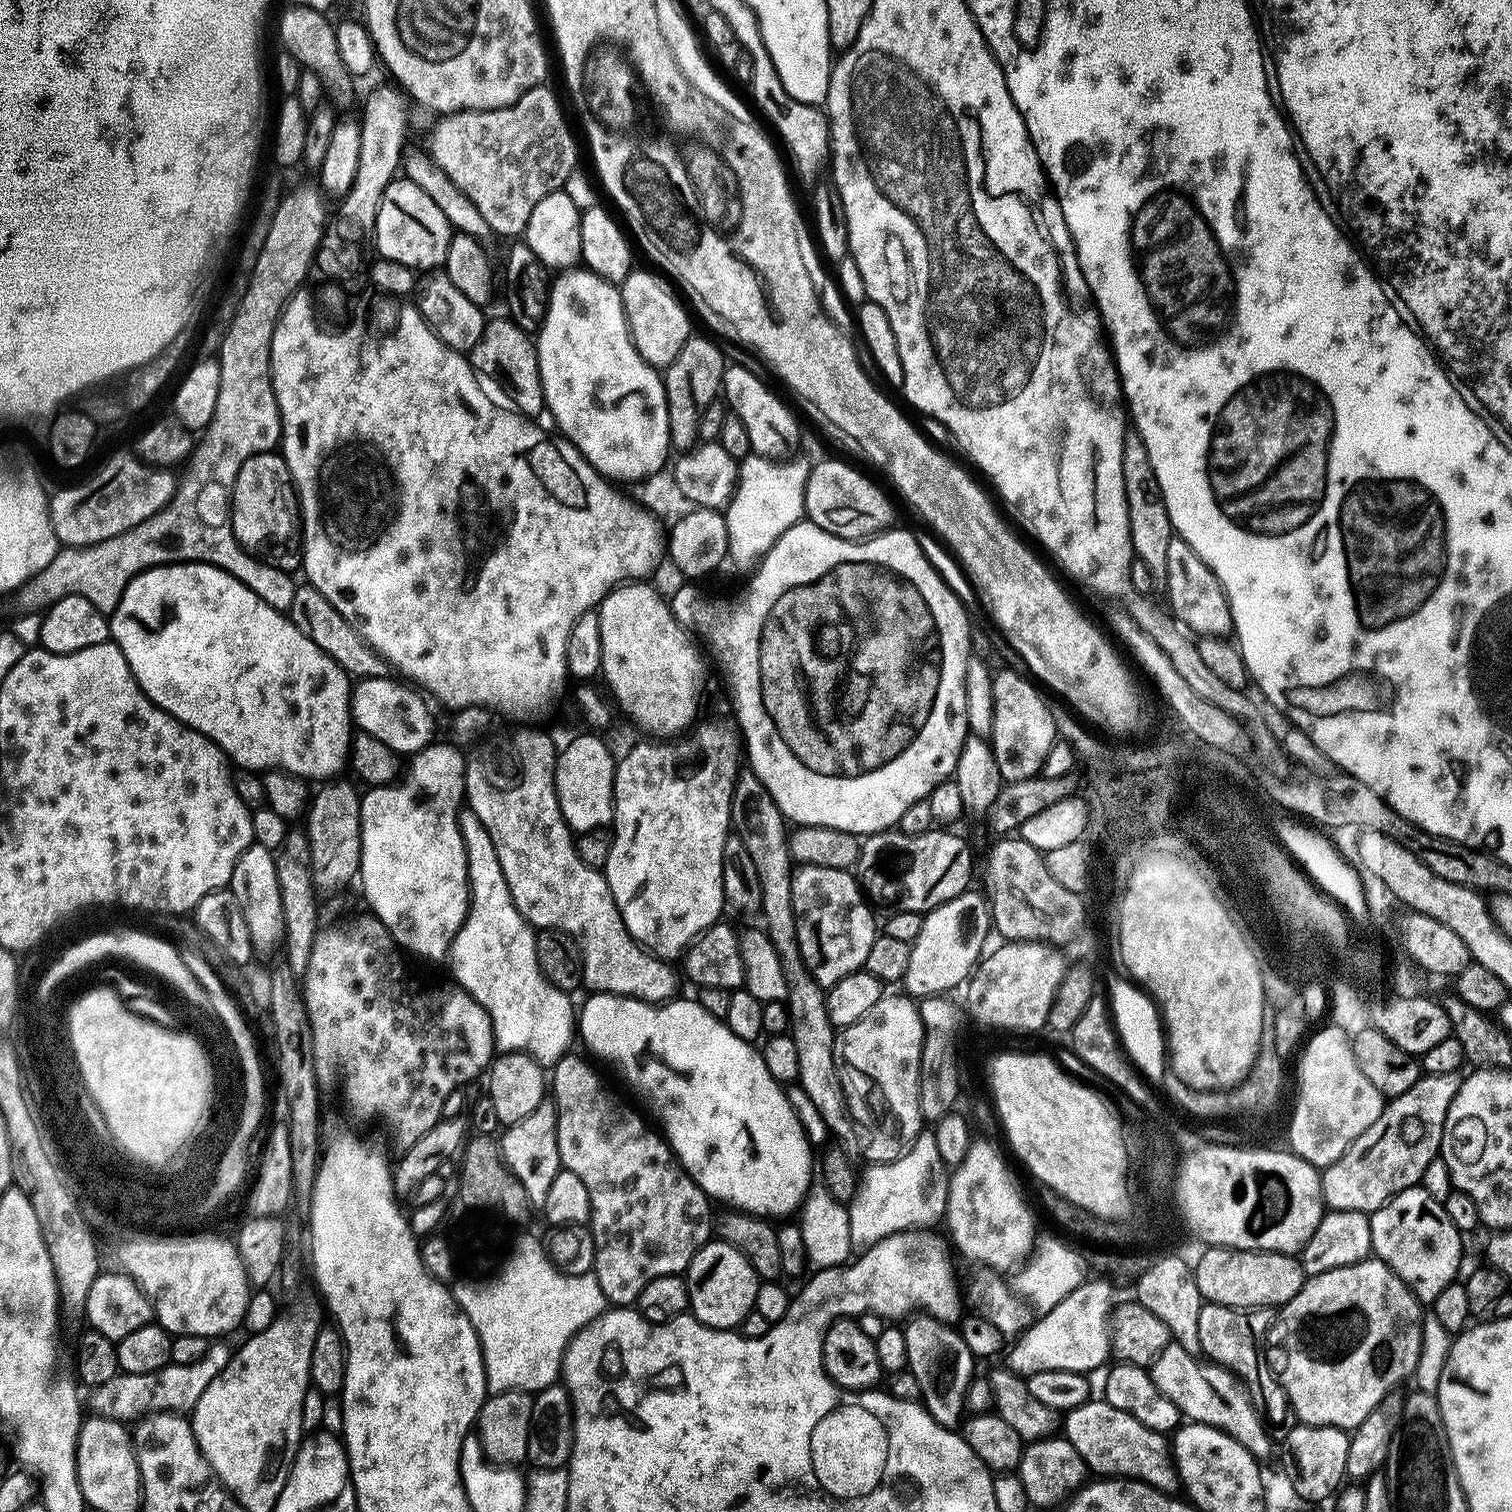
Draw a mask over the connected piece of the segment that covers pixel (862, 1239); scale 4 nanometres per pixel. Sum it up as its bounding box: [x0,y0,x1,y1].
[847,1130,948,1250]

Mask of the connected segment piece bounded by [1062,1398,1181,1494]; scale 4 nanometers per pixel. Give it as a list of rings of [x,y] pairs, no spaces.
[[[1089,1399],[1068,1411],[1062,1420],[1062,1436],[1078,1450],[1085,1465],[1101,1477],[1141,1480],[1143,1484],[1169,1494],[1181,1487],[1165,1433],[1142,1426],[1138,1418],[1114,1410],[1114,1406],[1104,1403],[1103,1399]]]

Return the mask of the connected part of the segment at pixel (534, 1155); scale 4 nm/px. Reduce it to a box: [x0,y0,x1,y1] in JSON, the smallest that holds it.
[498,1099,562,1206]

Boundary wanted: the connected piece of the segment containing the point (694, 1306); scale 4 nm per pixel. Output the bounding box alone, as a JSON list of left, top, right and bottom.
[686,1238,762,1330]

